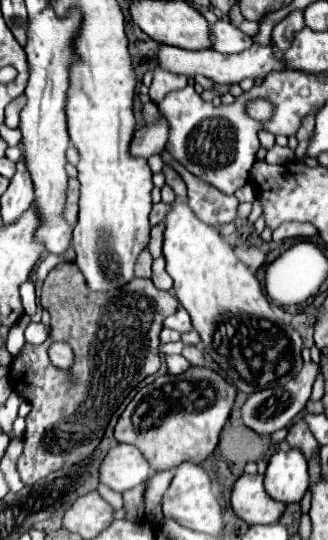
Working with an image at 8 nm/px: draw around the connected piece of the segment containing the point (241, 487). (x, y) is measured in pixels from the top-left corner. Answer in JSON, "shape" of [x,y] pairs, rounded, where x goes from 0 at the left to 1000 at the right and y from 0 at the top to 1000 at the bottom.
{"shape":[[[738,878],[707,907],[713,948],[756,970],[848,967],[872,944],[866,930],[817,919],[799,878]]]}

